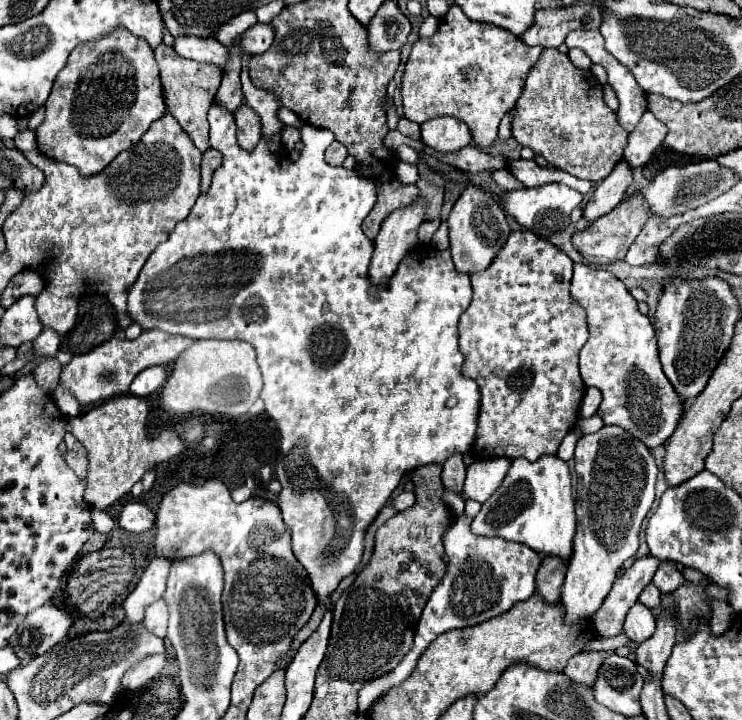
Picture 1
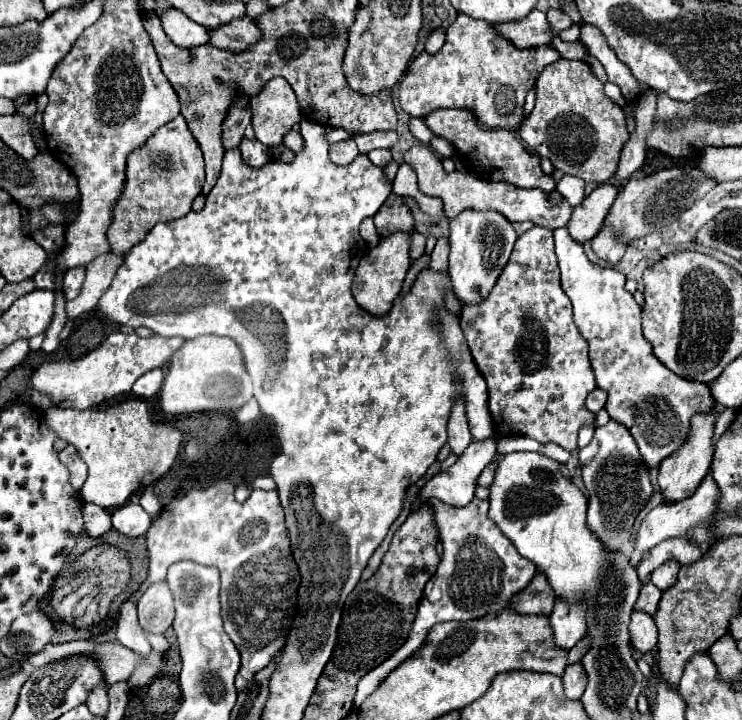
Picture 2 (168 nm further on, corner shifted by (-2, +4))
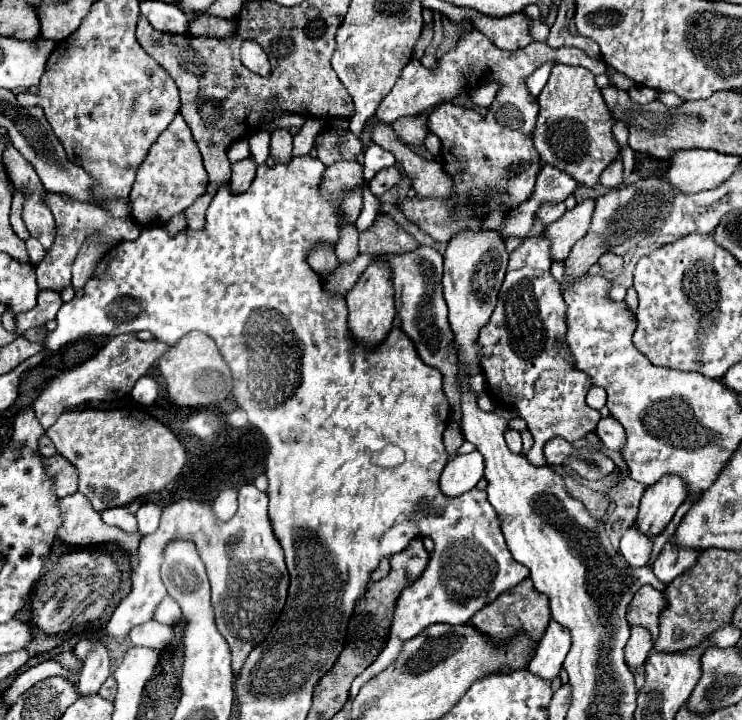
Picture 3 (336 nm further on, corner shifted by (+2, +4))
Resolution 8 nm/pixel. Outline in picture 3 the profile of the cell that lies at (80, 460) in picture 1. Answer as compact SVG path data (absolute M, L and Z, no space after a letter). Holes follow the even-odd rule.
M54 454L54 456L46 458L44 464L48 468L48 474L56 478L54 492L60 498L74 494L78 490L78 474L76 474L76 466L72 466L72 462L64 460L60 454Z

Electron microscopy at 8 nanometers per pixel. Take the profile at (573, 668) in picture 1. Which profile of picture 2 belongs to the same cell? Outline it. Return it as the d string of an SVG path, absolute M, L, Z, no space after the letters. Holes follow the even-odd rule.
M580 664L566 666L562 682L564 682L564 694L566 694L566 698L568 700L578 700L584 694L584 686L586 686L584 670L580 670Z

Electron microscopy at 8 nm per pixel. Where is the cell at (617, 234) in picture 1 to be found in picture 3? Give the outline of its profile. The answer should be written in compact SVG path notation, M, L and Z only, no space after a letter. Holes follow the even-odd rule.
M602 254L598 264L602 266L602 270L610 270L612 272L612 270L620 270L624 260L622 260L622 256L616 256L616 254Z

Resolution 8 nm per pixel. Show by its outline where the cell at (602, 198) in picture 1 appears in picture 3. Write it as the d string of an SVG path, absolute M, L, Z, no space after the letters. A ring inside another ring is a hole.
M588 198L582 204L576 204L572 210L566 210L562 218L546 228L546 236L552 242L552 260L568 258L568 250L572 250L572 246L588 232L592 206L596 206L596 200Z

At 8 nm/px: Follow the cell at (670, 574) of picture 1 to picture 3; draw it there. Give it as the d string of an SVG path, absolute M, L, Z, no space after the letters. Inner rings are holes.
M672 542L664 546L660 556L654 560L652 570L658 580L664 584L670 584L676 576L686 572L690 566L694 566L698 558L698 550L688 550L688 548L678 548Z

